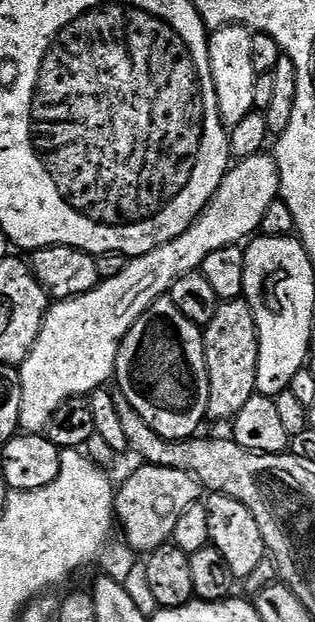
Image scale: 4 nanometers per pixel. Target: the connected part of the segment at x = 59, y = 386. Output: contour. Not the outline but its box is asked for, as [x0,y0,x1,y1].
[20,154,280,434]

